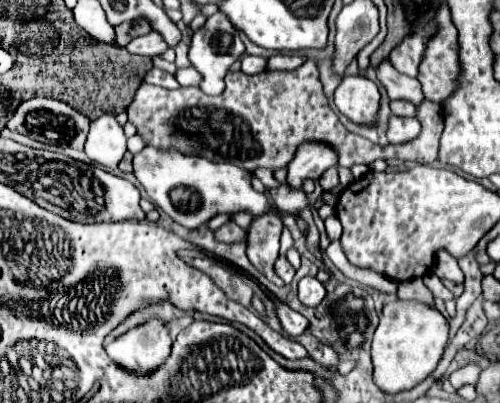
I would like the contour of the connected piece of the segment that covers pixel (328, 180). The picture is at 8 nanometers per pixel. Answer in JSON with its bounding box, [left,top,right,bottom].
[320,166,340,190]

